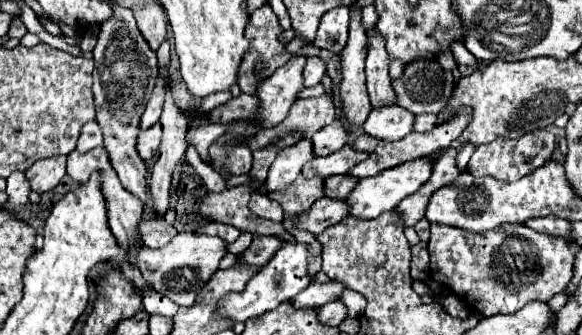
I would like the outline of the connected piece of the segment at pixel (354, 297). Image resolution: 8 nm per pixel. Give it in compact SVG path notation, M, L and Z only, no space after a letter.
M344 289L340 301L348 307L350 317L360 317L364 313L364 309L366 309L366 299L360 293L352 291L352 289Z

